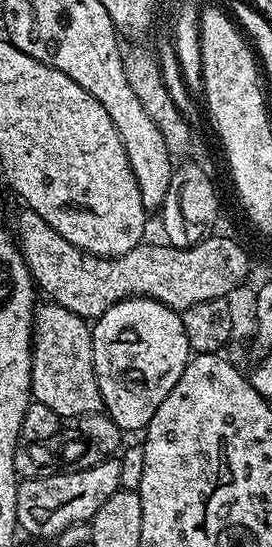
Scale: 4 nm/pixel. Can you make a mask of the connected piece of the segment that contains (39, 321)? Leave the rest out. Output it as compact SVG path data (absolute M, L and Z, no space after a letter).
M44 301L37 306L32 316L32 397L33 400L59 415L61 420L75 420L86 413L104 411L102 393L98 389L98 377L94 373L94 345L92 344L92 328L89 320L78 317L78 313L70 313L62 305Z

